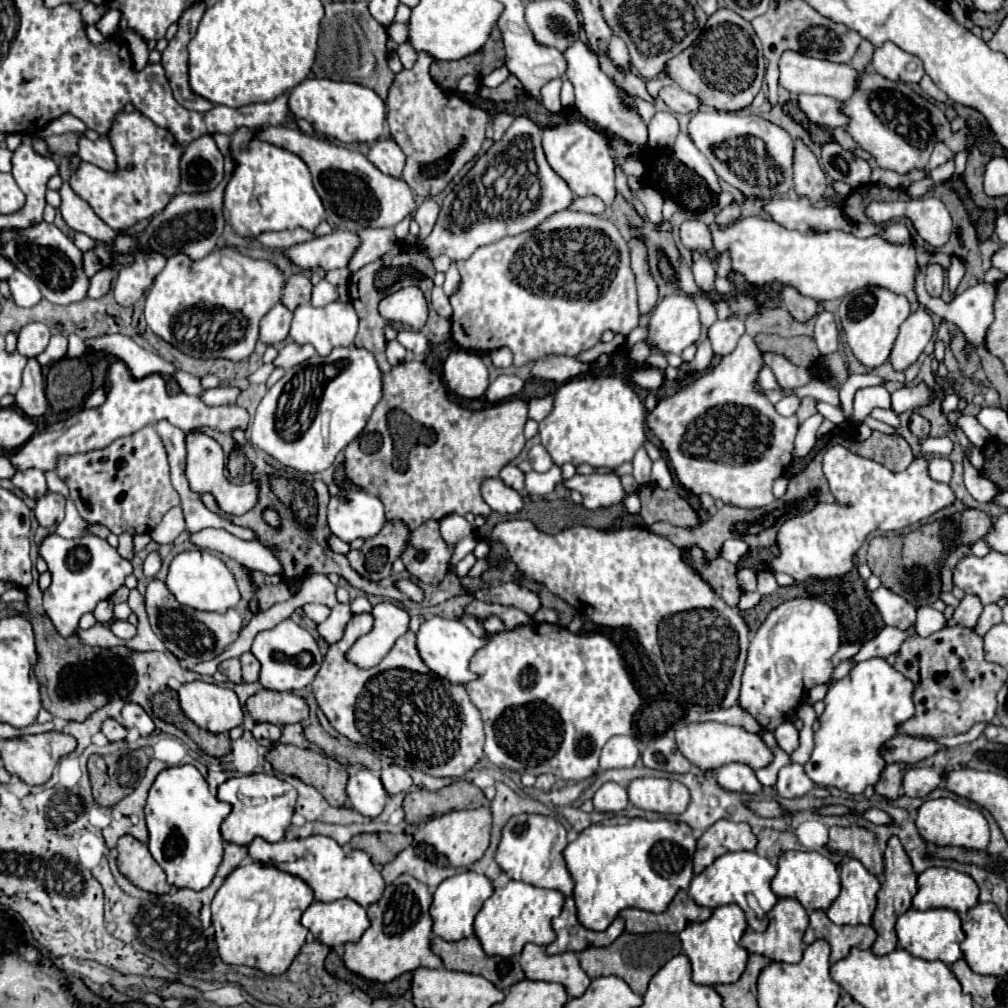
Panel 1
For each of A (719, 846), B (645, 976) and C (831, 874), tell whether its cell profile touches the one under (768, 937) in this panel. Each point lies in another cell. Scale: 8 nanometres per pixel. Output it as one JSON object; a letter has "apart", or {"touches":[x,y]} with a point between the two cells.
{"A":"apart","B":"apart","C":{"touches":[798,902]}}

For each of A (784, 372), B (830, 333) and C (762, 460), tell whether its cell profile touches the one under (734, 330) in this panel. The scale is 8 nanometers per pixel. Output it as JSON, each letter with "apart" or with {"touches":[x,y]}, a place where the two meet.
{"A":"apart","B":"apart","C":{"touches":[735,346]}}

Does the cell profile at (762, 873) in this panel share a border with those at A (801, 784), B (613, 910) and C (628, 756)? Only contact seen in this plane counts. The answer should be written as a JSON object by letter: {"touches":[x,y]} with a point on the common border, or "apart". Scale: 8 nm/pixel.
{"A":"apart","B":{"touches":[690,881]},"C":"apart"}

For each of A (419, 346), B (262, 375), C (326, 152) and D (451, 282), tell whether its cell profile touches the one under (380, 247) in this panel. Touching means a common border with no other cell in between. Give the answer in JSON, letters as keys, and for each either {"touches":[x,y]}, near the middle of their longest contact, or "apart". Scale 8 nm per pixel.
{"A":"apart","B":"apart","C":{"touches":[375,227]},"D":"apart"}

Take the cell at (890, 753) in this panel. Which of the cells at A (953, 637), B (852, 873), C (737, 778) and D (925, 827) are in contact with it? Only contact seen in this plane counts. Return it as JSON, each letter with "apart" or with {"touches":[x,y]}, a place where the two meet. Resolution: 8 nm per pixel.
{"A":{"touches":[915,736]},"B":"apart","C":"apart","D":"apart"}

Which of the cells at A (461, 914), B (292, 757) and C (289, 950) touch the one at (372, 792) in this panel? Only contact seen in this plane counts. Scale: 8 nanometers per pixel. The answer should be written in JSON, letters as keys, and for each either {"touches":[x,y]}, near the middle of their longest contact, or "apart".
{"A":"apart","B":{"touches":[346,790]},"C":"apart"}

